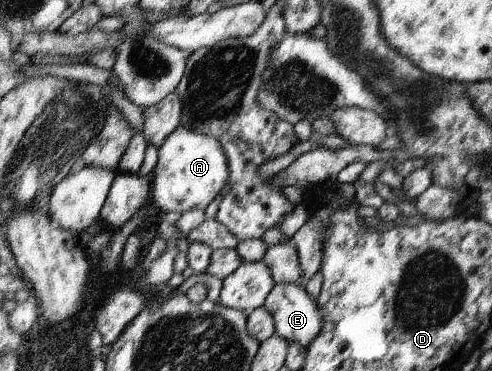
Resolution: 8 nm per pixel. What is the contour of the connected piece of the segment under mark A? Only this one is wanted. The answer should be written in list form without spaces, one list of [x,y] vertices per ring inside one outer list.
[[[177,127],[163,148],[160,148],[159,163],[152,173],[153,200],[163,213],[187,213],[193,209],[205,209],[227,186],[229,163],[219,141],[211,136]]]

